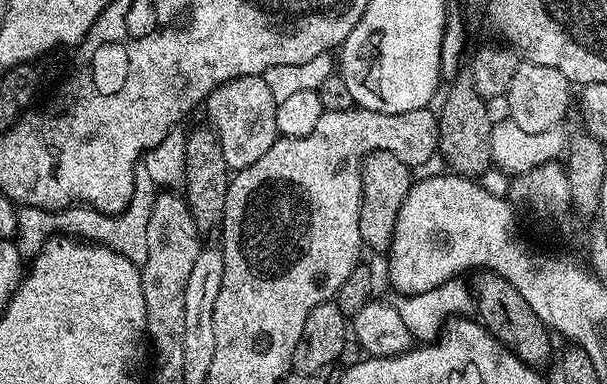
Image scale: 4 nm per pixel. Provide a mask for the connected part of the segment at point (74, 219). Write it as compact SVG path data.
M139 166L134 172L134 193L132 202L122 212L111 214L101 212L95 208L85 206L71 206L68 208L27 208L25 206L18 208L18 230L16 233L18 252L21 254L23 261L33 261L37 256L42 245L47 240L57 236L69 236L71 238L81 238L83 241L91 244L103 244L108 242L108 226L126 226L126 224L140 224L140 216L146 206L146 194L148 196L156 195L156 187L151 175Z

